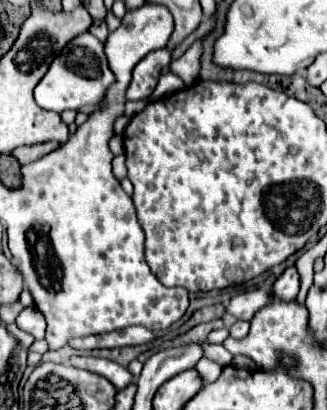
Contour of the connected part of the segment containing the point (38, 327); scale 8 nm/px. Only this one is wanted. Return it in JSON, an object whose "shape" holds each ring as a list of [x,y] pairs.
{"shape":[[[32,306],[32,308],[24,308],[18,318],[16,318],[16,324],[18,328],[22,328],[24,332],[32,334],[36,340],[44,338],[44,330],[46,330],[46,322],[44,322],[44,316]]]}

